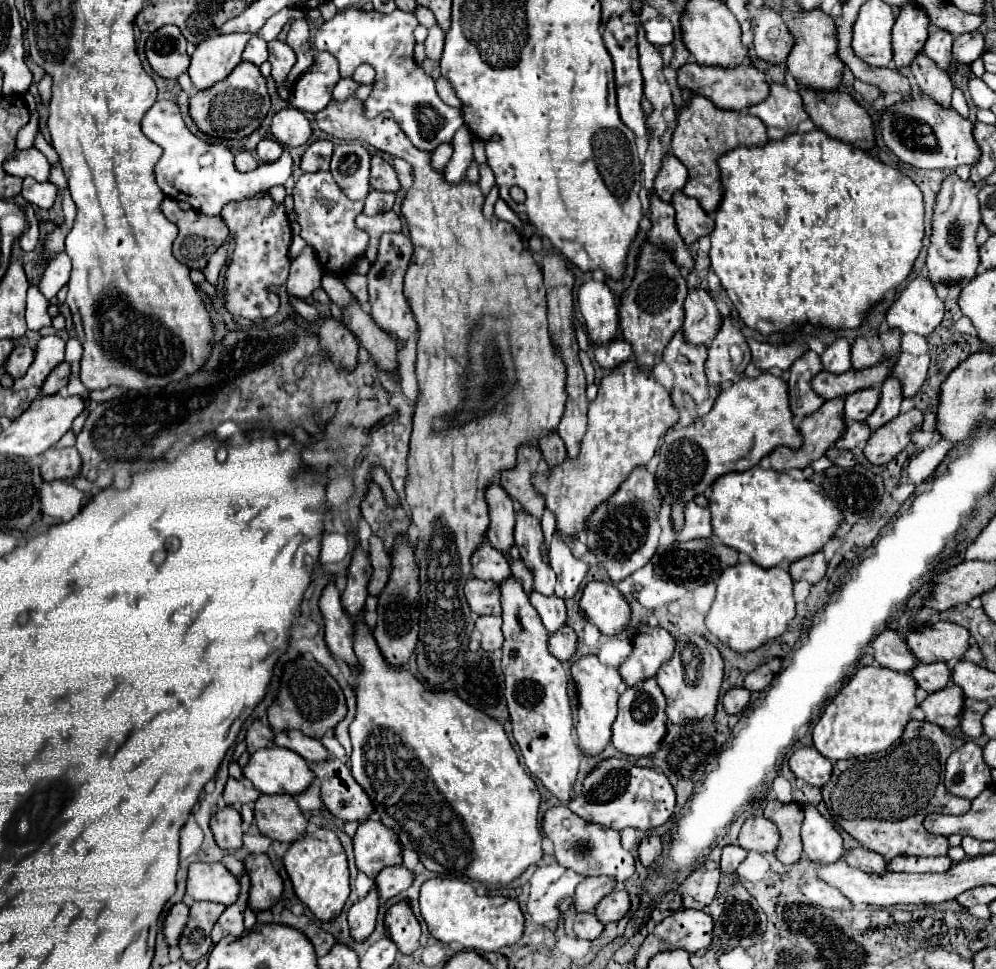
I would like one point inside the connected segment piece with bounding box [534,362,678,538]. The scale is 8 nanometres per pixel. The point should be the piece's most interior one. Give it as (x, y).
(631, 412)

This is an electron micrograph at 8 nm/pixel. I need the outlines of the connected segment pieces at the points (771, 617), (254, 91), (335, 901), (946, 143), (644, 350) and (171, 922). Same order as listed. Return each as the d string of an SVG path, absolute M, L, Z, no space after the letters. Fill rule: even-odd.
M738 562L734 568L726 568L716 582L716 598L706 614L706 628L730 650L746 654L784 634L794 618L794 606L792 580L786 570L752 570L752 562Z
M240 62L234 72L222 80L222 84L214 84L210 90L200 90L190 98L190 116L198 124L202 132L212 138L234 140L252 134L270 108L270 96L266 90L266 80L258 66L252 62ZM240 100L240 102L230 102Z
M320 828L316 834L312 834L312 838L314 842L294 842L284 856L284 866L300 902L308 906L318 920L330 922L336 916L340 916L344 902L350 894L346 854L344 848L340 846L338 836L330 830Z
M914 96L914 100L908 102L896 102L894 106L890 106L884 114L882 114L882 138L884 144L906 164L922 168L922 170L954 170L960 164L968 164L974 166L980 160L980 148L974 142L972 136L972 122L968 122L966 118L962 118L956 110L950 108L950 112L946 112L944 108L938 108L936 104L930 104L930 100L926 100L924 96Z
M646 244L640 260L634 282L622 296L620 306L620 336L632 346L636 364L644 370L652 370L660 360L666 344L672 340L674 332L684 322L684 298L686 298L686 280L682 270L674 264L670 252L656 248L654 244Z
M184 902L174 904L166 916L166 924L164 924L164 934L170 946L178 946L178 940L182 936L182 930L186 928L186 920L188 920L188 906Z

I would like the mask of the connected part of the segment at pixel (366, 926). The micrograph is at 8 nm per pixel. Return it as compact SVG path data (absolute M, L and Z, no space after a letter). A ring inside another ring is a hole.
M376 888L364 900L358 900L356 904L350 906L348 926L350 926L350 936L356 942L366 940L374 932L378 906L380 906L380 900L378 900L378 894L376 894Z

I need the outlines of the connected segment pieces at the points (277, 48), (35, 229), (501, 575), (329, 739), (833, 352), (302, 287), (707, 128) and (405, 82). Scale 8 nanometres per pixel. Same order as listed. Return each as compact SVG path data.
M272 40L268 42L268 52L270 52L270 58L268 62L272 64L272 78L276 80L276 86L278 86L278 94L282 100L288 100L290 98L290 86L288 86L288 74L296 62L296 56L294 56L294 50L286 44L286 42L280 42L280 40Z
M26 204L26 206L24 206L24 214L26 214L28 222L30 222L30 227L19 238L19 245L24 251L32 251L36 249L39 244L40 222L38 222L38 218L36 217L36 214L34 214L34 210L32 210L32 206L30 206L30 204Z
M488 542L482 544L482 548L478 548L478 552L474 554L474 578L492 580L496 584L502 584L504 580L512 576L508 566L510 564L504 558L504 554L494 552L494 548L490 548Z
M326 734L326 736L322 738L322 744L328 748L328 752L330 752L332 756L336 756L336 758L342 758L342 756L344 756L344 748L342 748L342 744L340 744L334 736Z
M838 338L822 354L822 368L832 374L844 374L852 368L850 362L850 344L846 338Z
M306 246L290 264L286 288L290 294L294 294L298 298L306 298L316 288L320 288L320 278L322 278L322 268L316 258L316 252L314 252L314 248Z
M692 96L692 100L682 108L672 136L672 154L688 168L688 182L682 192L690 198L696 198L708 214L716 212L724 194L718 158L738 146L764 146L766 142L766 124L762 120L732 110L718 110L704 96Z
M350 6L318 28L314 36L314 50L336 56L340 62L340 74L350 74L360 64L370 64L376 70L376 78L372 82L372 94L364 102L364 116L376 118L382 112L392 112L406 136L418 148L432 152L438 144L450 142L464 120L460 108L452 108L440 100L432 76L428 76L424 68L416 64L416 40L412 34L416 26L418 20L410 12L394 10L392 14L382 14L376 10L366 12Z

